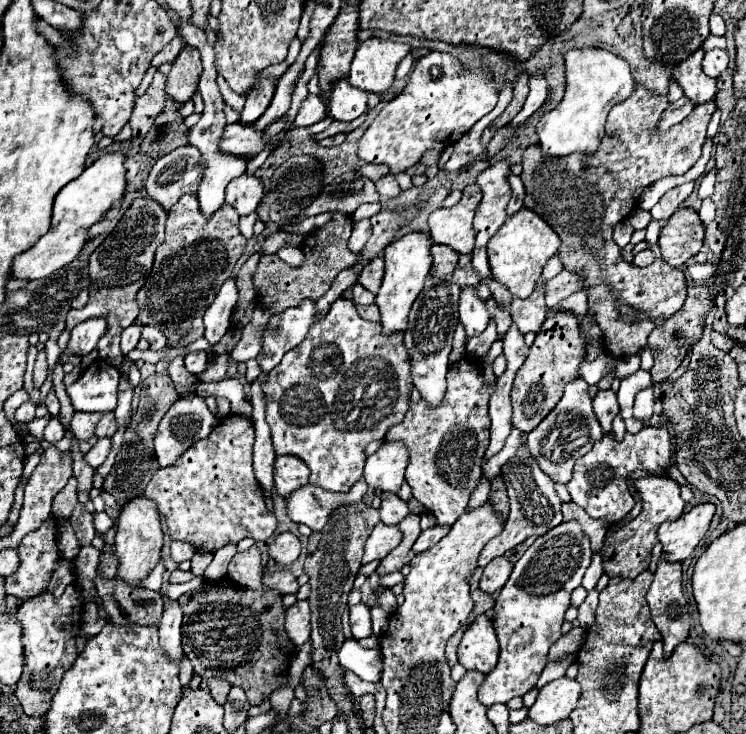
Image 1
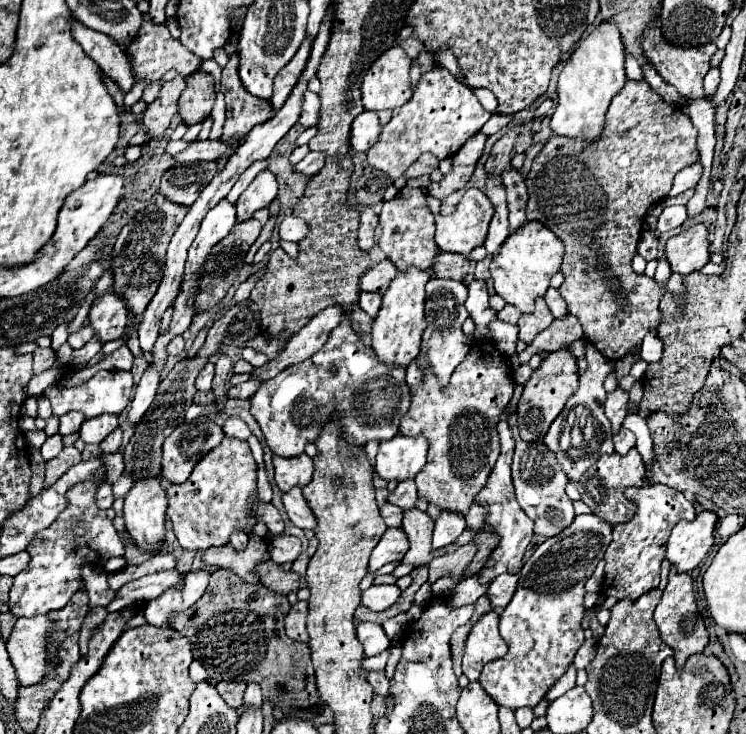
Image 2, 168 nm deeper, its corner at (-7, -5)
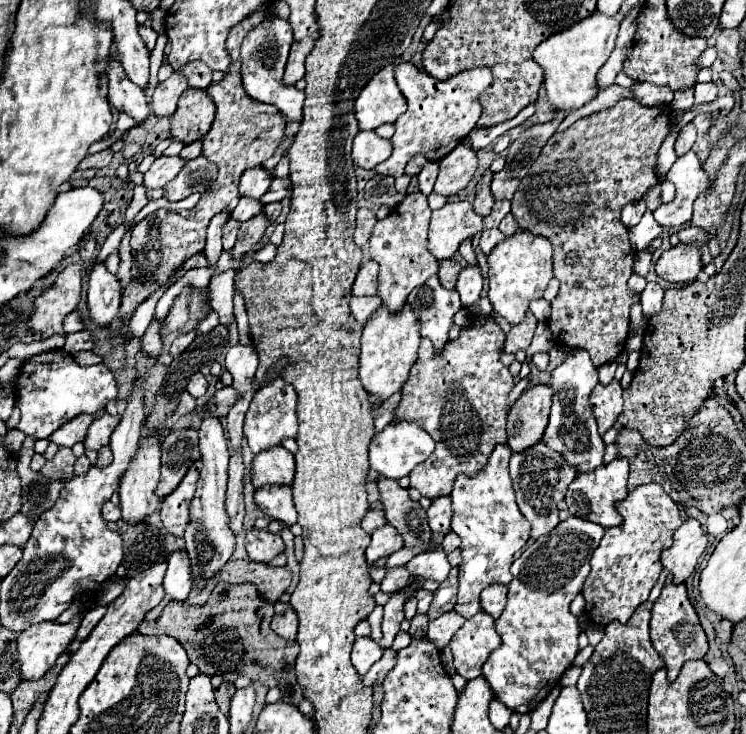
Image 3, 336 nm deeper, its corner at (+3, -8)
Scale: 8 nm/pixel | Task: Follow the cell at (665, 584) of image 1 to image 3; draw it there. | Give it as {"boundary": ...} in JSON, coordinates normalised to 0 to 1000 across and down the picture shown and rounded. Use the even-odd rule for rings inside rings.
{"boundary":[[[891,796],[889,798],[883,817],[875,823],[870,853],[873,853],[873,875],[875,875],[878,886],[886,891],[886,896],[891,899],[897,926],[908,924],[913,907],[921,899],[942,896],[948,891],[948,869],[945,869],[945,861],[937,850],[934,834],[921,815],[918,796]]]}

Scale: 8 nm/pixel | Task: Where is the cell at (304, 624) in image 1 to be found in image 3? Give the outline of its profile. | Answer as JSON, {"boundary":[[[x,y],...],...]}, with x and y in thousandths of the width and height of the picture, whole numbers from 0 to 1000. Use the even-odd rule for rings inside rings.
{"boundary":[[[387,828],[387,831],[377,834],[377,837],[369,837],[366,847],[363,847],[363,856],[377,869],[395,872],[395,864],[398,864],[398,837],[395,837],[395,831]]]}

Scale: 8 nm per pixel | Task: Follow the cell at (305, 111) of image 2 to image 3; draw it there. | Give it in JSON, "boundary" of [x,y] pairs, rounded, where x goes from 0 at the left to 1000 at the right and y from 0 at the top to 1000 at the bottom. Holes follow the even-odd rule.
{"boundary":[[[379,25],[353,27],[342,38],[336,38],[334,46],[328,49],[326,60],[323,60],[323,109],[326,109],[328,125],[339,136],[371,144],[374,153],[387,166],[403,166],[403,161],[406,161],[403,147],[406,147],[409,125],[401,125],[395,117],[379,117],[377,114],[377,104],[379,104],[379,95],[382,95],[390,54],[393,54],[390,33]]]}

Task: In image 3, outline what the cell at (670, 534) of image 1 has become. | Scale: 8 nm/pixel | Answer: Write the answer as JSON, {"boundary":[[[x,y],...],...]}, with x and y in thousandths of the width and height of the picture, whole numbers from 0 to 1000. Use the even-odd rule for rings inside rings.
{"boundary":[[[924,706],[905,722],[899,747],[891,747],[886,752],[886,768],[899,779],[902,793],[918,793],[929,782],[934,763],[945,747],[948,730],[937,708]]]}

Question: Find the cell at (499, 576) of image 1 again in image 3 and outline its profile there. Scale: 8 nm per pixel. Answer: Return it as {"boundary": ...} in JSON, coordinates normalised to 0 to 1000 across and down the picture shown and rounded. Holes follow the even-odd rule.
{"boundary":[[[674,796],[653,798],[645,807],[645,828],[647,828],[647,834],[658,837],[661,842],[672,839],[677,820],[680,820],[680,798],[674,798]]]}

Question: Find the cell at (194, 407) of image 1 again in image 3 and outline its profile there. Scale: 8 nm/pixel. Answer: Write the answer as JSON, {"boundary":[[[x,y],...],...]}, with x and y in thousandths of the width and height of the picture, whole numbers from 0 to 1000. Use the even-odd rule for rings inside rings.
{"boundary":[[[243,583],[229,589],[216,605],[216,654],[210,659],[210,676],[229,673],[256,632],[269,624],[267,594],[261,583]]]}

